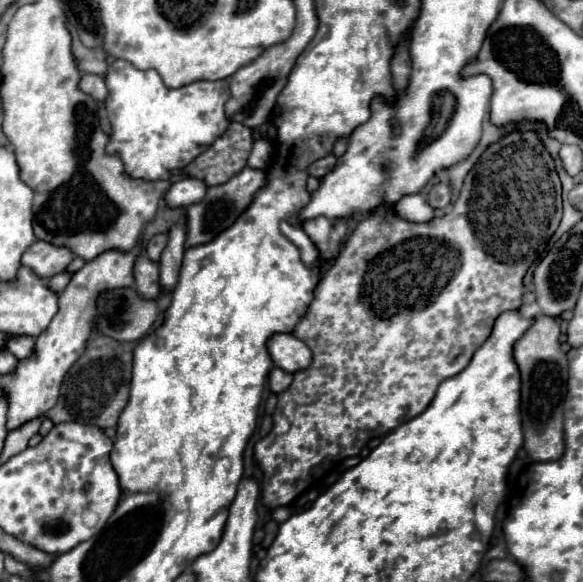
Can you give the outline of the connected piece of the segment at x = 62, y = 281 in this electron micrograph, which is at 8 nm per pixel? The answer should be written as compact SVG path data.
M60 272L60 274L56 274L56 276L52 276L50 278L50 286L52 286L52 290L56 290L56 292L62 292L66 286L68 286L68 282L70 282L70 278L72 278L72 272Z

